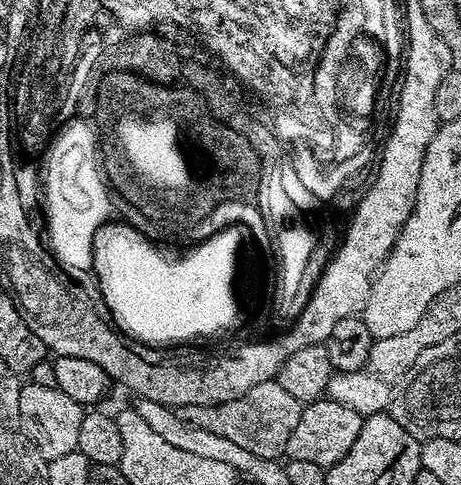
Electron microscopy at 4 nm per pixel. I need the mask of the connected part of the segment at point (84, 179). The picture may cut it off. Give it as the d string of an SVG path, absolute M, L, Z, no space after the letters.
M69 120L52 135L51 141L48 143L45 154L45 170L43 166L43 214L44 217L49 217L49 234L47 233L47 241L57 256L57 261L62 266L68 268L70 271L78 272L77 270L85 270L85 272L92 271L93 269L93 241L95 240L95 232L100 226L105 225L110 221L111 214L111 190L107 185L106 179L103 177L102 167L99 165L99 158L97 162L97 134L93 131L93 126L89 122L77 122L78 120Z

